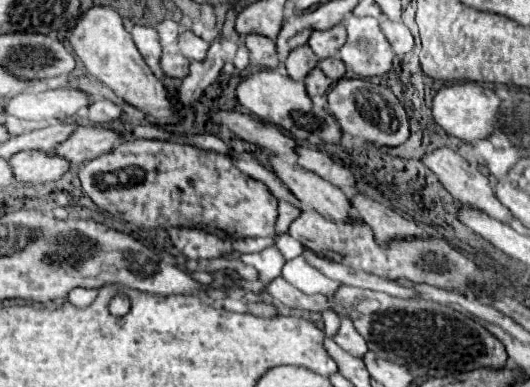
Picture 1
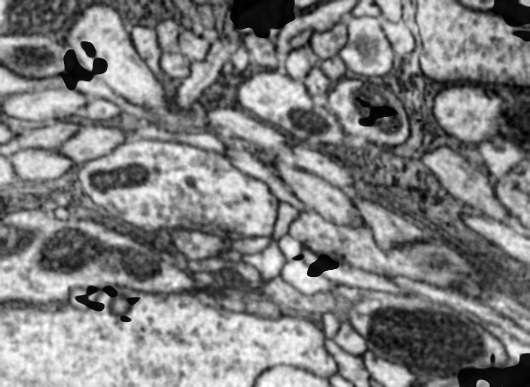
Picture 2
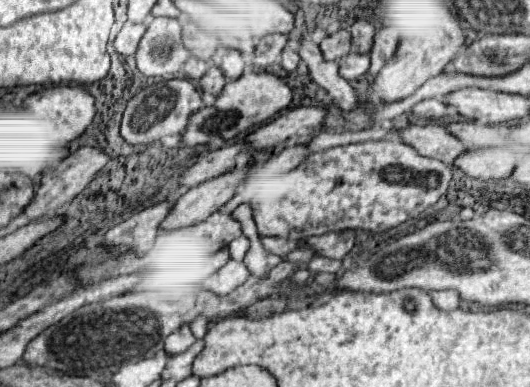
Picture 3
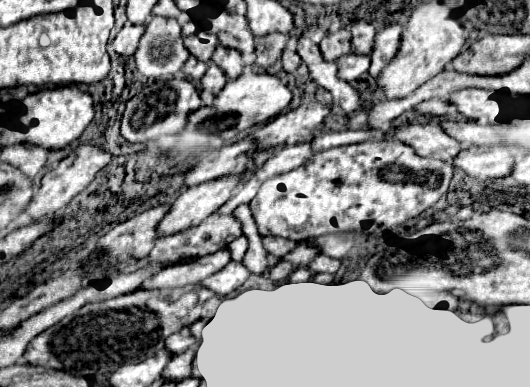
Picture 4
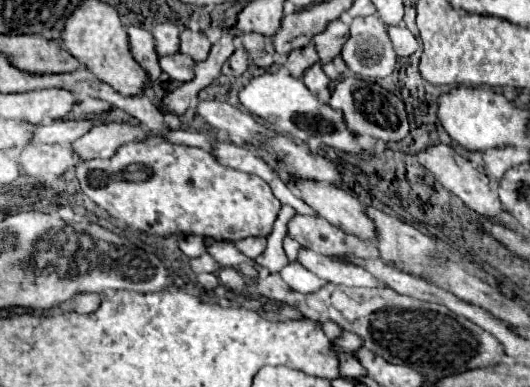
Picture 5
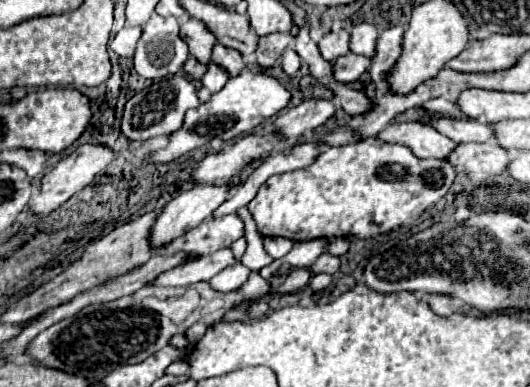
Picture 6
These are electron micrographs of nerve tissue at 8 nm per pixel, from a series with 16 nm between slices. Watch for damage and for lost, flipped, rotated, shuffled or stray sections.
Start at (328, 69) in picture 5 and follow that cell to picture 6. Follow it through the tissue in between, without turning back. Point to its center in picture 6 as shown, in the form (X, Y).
(194, 68)

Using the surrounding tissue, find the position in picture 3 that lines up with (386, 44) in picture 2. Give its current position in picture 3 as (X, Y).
(143, 44)

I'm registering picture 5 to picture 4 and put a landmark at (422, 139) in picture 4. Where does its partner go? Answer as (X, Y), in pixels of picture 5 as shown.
(107, 139)

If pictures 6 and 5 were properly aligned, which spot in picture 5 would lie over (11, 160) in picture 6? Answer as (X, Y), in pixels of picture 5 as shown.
(518, 160)

